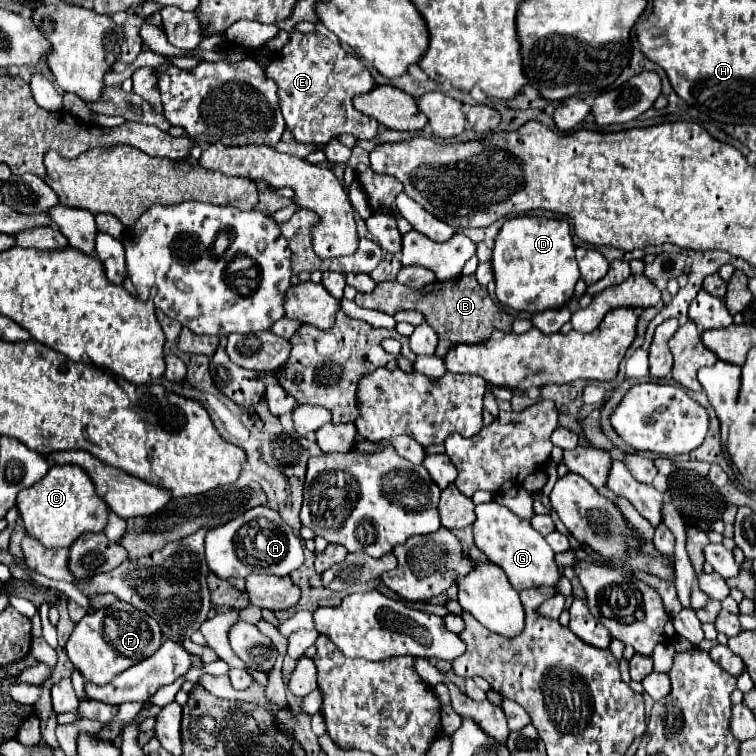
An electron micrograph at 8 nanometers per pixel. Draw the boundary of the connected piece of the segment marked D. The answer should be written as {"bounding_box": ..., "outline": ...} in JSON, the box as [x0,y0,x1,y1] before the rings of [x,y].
{"bounding_box":[492,218,580,314],"outline":[[[510,218],[500,228],[492,252],[496,296],[502,304],[536,314],[548,308],[562,308],[574,296],[580,270],[574,258],[574,242],[566,218]]]}

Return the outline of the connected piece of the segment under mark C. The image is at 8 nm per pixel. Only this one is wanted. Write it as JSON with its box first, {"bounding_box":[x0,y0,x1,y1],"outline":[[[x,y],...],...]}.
{"bounding_box":[16,464,108,548],"outline":[[[72,464],[52,466],[38,484],[18,494],[16,506],[28,536],[36,538],[46,548],[70,548],[80,534],[102,532],[108,522],[106,502],[102,502],[102,498],[94,492],[90,476]]]}

